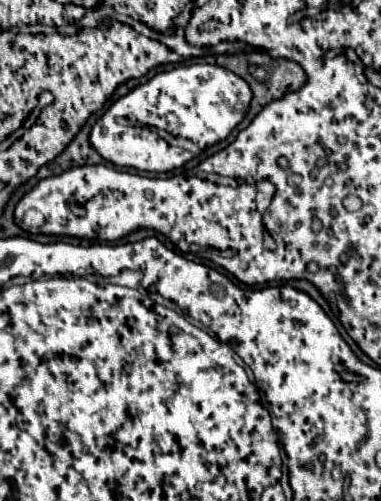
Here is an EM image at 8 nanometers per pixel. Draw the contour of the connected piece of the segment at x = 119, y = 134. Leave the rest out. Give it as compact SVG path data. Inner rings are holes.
M179 66L169 72L157 74L147 84L141 84L139 88L129 92L125 98L119 98L93 126L91 144L105 160L113 162L115 166L127 166L147 172L169 172L193 160L195 154L185 148L171 146L163 138L163 134L173 138L191 138L203 150L215 144L217 130L225 128L233 132L237 128L237 124L245 118L251 100L251 86L241 76L223 66ZM237 104L241 104L241 110L237 110Z

